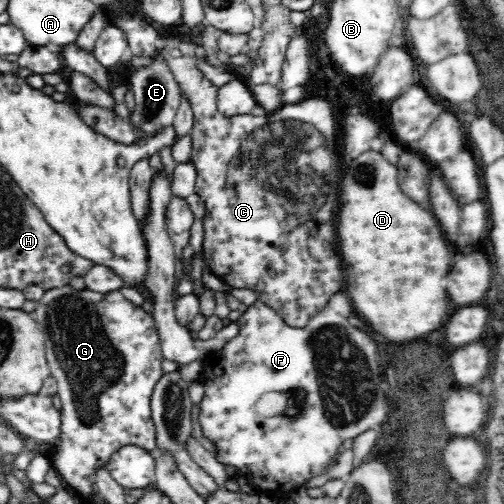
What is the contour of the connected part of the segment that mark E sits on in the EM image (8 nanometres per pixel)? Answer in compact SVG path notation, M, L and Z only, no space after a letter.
M159 50L153 57L150 66L131 69L129 73L131 91L135 98L135 109L131 114L131 120L142 132L156 135L173 123L178 106L180 106L180 100L182 100L181 88Z

